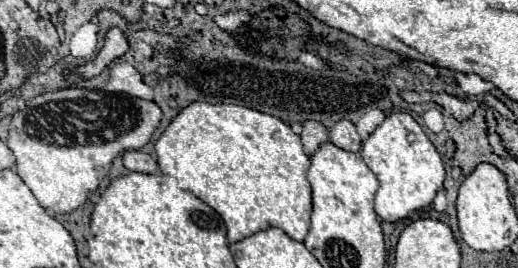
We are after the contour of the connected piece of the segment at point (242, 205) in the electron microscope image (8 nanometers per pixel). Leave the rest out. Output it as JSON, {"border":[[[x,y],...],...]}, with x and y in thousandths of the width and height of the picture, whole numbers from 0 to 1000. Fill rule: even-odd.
{"border":[[[371,381],[328,455],[297,552],[313,649],[332,657],[347,701],[378,724],[429,806],[440,851],[440,903],[471,896],[525,843],[548,858],[571,903],[591,888],[602,791],[598,687],[591,672],[598,590],[583,560],[579,507],[571,507],[541,440],[475,396]]]}

